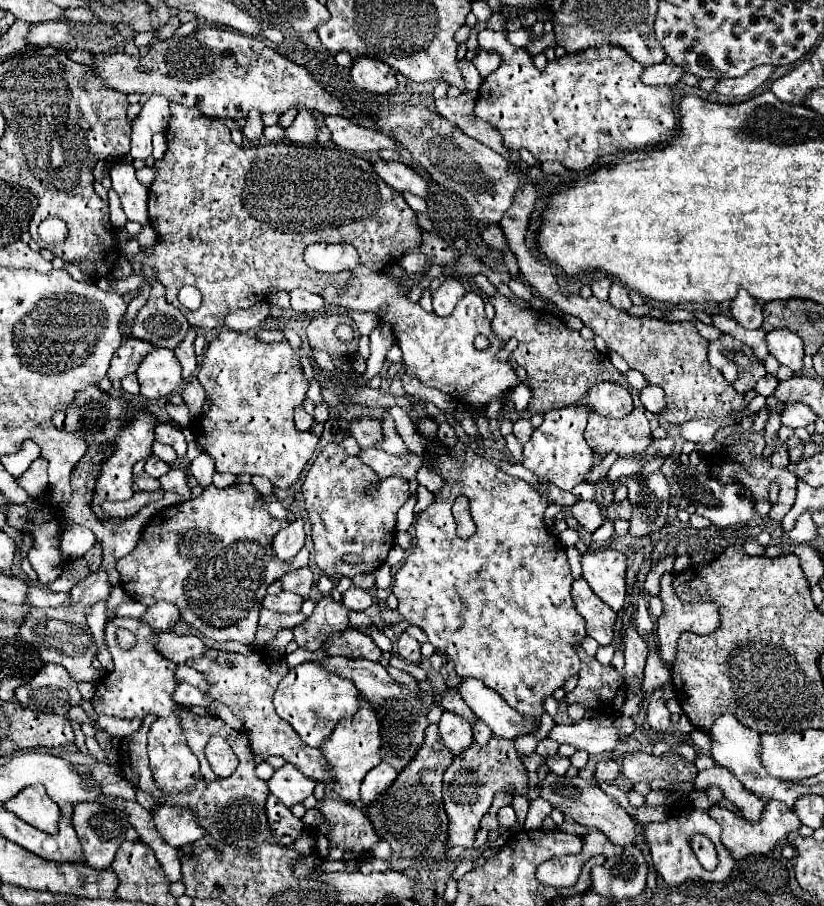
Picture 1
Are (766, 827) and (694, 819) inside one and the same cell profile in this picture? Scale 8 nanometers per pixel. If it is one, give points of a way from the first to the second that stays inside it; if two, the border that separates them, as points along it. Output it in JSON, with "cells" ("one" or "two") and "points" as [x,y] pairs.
{"cells":"two","points":[[709,810],[710,815],[721,825],[721,842],[730,851],[731,856],[737,860]]}

